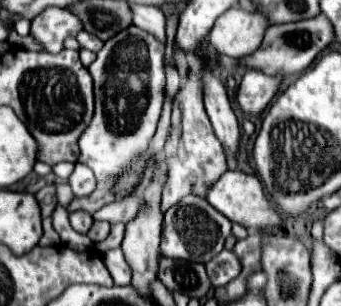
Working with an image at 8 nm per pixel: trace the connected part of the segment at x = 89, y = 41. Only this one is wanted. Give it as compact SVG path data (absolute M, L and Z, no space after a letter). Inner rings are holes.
M80 31L78 35L76 35L76 41L80 43L80 47L82 49L88 49L88 51L94 51L94 53L98 53L100 51L100 47L104 45L96 35L92 35L92 33L86 33L86 31Z

